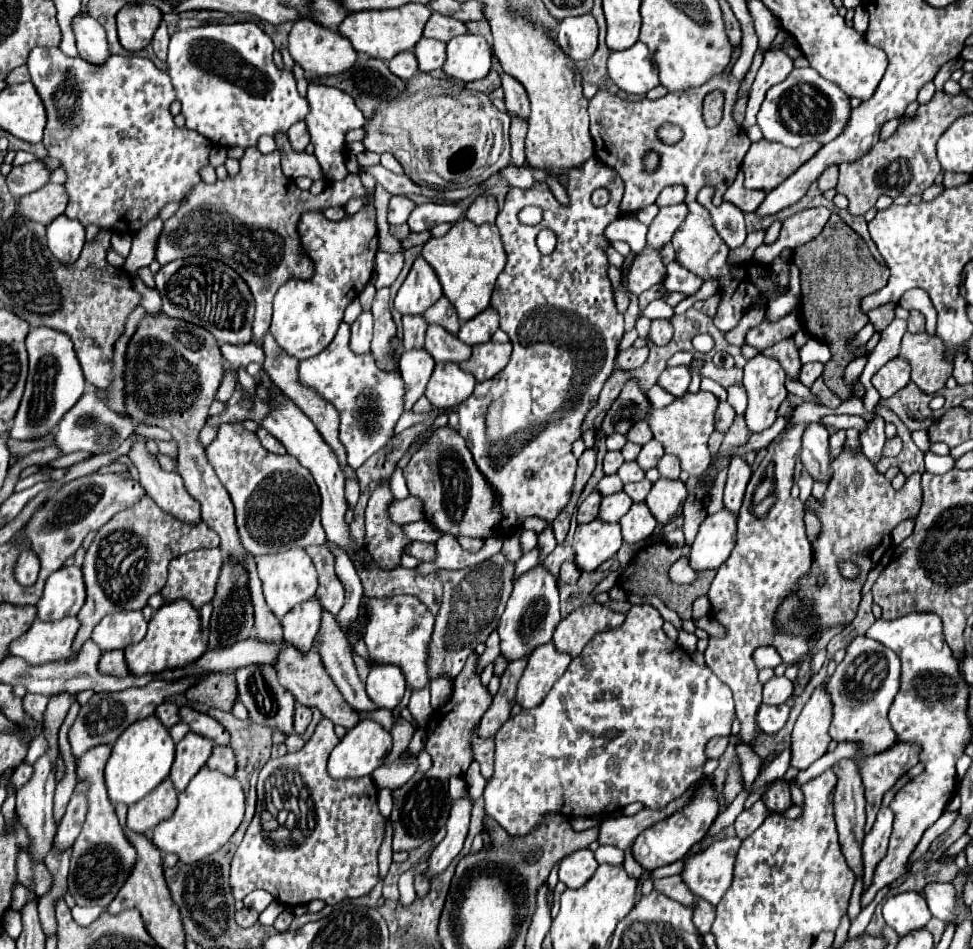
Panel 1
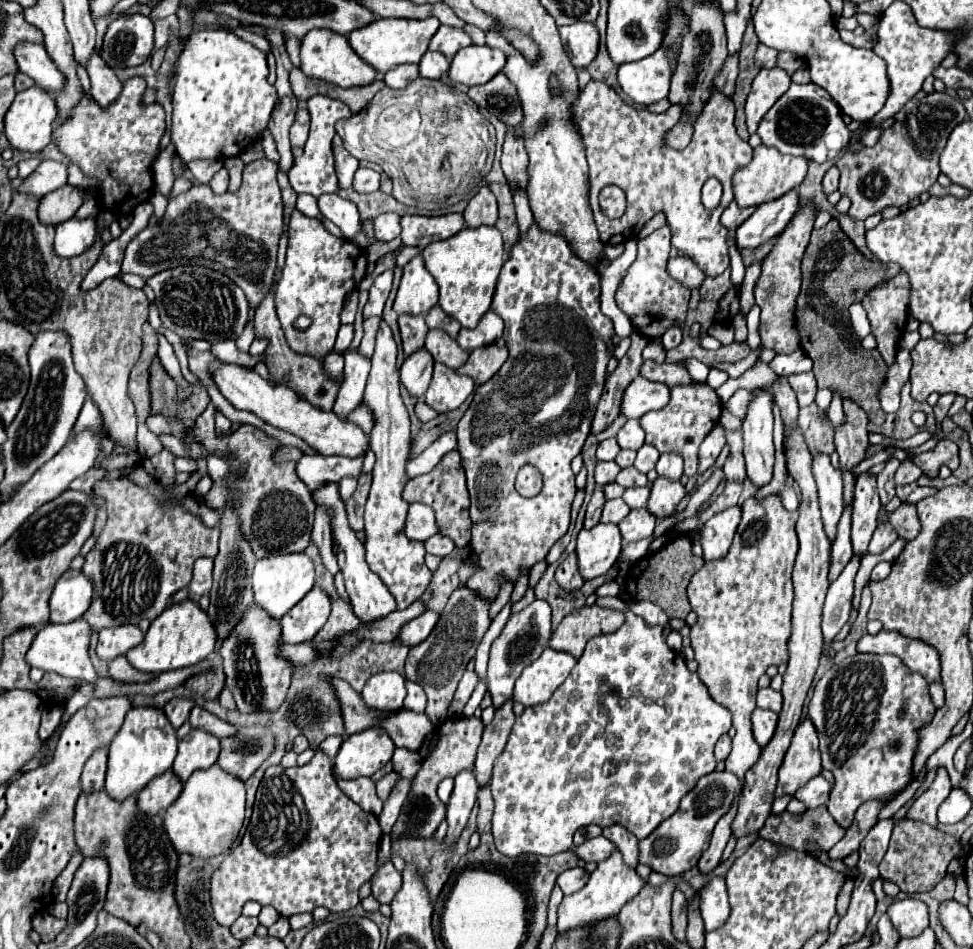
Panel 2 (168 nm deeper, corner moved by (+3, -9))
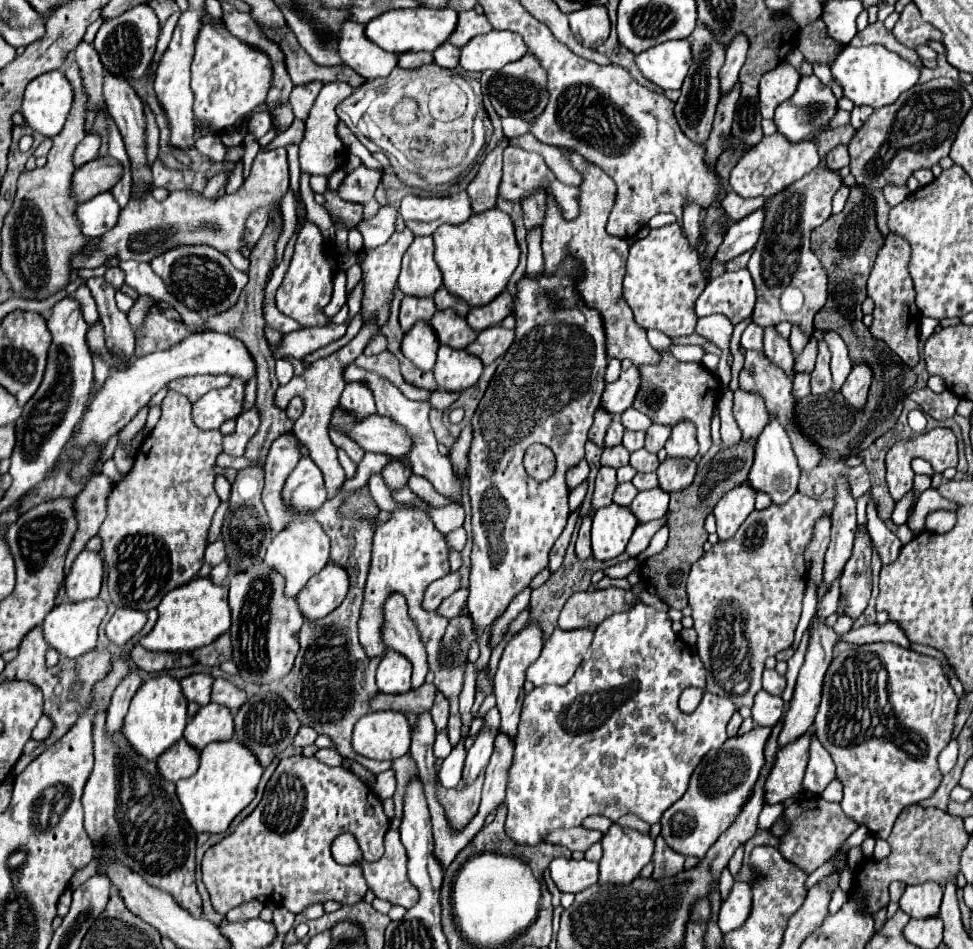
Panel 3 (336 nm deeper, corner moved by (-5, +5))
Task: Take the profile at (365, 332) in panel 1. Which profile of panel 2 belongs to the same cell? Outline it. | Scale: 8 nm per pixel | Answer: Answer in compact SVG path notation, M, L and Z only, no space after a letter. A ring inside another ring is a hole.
M350 352L344 356L346 366L344 366L344 374L346 380L338 392L336 404L332 408L332 412L340 418L346 418L352 410L356 410L362 404L362 394L366 388L366 378L370 372L370 360L360 356L358 352Z

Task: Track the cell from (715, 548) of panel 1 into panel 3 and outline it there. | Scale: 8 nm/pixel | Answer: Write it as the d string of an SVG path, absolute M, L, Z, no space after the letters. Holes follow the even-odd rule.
M742 484L726 492L726 496L716 504L714 516L716 516L720 540L728 540L736 534L740 524L754 510L754 498L756 498L754 488Z

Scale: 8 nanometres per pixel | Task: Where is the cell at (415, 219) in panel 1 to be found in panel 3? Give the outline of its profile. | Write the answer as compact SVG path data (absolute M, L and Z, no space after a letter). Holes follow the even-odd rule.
M466 192L448 198L418 198L404 196L400 214L414 236L430 236L442 224L462 224L472 216L472 206Z

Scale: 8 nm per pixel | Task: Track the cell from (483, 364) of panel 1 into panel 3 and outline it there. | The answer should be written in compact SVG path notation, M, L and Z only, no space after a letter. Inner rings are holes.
M500 324L486 328L478 334L478 338L466 348L468 354L474 354L482 360L484 366L492 364L496 358L506 354L506 350L514 342L514 330L506 330Z

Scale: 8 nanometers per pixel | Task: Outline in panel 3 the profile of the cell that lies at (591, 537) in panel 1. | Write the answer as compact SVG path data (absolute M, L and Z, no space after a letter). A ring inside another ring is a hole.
M610 504L592 516L592 554L596 560L612 560L624 552L638 520L630 508Z

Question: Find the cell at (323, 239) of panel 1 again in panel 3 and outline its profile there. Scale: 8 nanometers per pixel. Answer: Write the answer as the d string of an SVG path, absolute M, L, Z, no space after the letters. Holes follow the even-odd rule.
M306 220L296 246L294 246L294 256L290 262L290 268L282 280L282 286L276 292L276 306L282 314L294 318L302 328L312 328L312 326L328 326L330 318L322 314L322 308L330 302L332 298L332 286L334 286L334 266L338 264L338 258L332 254L332 244L322 236L320 228Z

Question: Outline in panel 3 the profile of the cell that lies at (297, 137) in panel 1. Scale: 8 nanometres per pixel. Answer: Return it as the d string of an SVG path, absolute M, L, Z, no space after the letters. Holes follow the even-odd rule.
M310 82L304 86L294 86L294 90L290 94L290 106L292 106L294 118L298 118L298 120L308 118L308 112L312 110L312 104L314 104L320 88L322 88L322 82Z

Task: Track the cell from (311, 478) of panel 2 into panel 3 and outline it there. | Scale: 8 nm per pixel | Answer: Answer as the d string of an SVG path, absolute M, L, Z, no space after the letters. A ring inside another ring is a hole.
M304 456L294 472L288 476L284 486L284 502L290 504L294 512L310 512L324 504L324 476L316 464L312 464L310 456Z

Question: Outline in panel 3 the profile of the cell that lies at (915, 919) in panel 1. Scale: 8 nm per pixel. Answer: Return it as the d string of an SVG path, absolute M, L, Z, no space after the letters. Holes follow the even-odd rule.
M924 882L916 886L906 886L900 898L900 908L910 918L922 920L938 916L940 902L942 902L942 886L938 882Z

